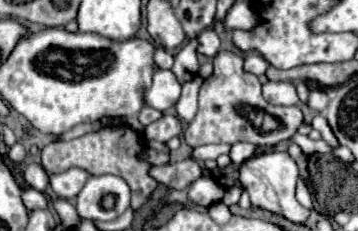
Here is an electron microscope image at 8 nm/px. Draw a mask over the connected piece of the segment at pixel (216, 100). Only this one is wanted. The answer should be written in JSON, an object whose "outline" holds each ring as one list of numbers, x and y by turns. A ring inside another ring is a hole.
{"outline":[[220,51,214,57,214,73,212,77,204,79,200,93,198,93,198,113,184,131,186,143,190,147,200,147,208,143,238,143,238,141,248,141,258,147,274,147,280,141,290,139,296,129,304,123,304,115,298,105,294,107,274,107,262,97,262,85,256,75,246,73,242,67,244,59,234,55,232,51],[260,109,264,113,274,115,280,121,280,127,270,133,262,133,256,129,248,117,248,111]]}

